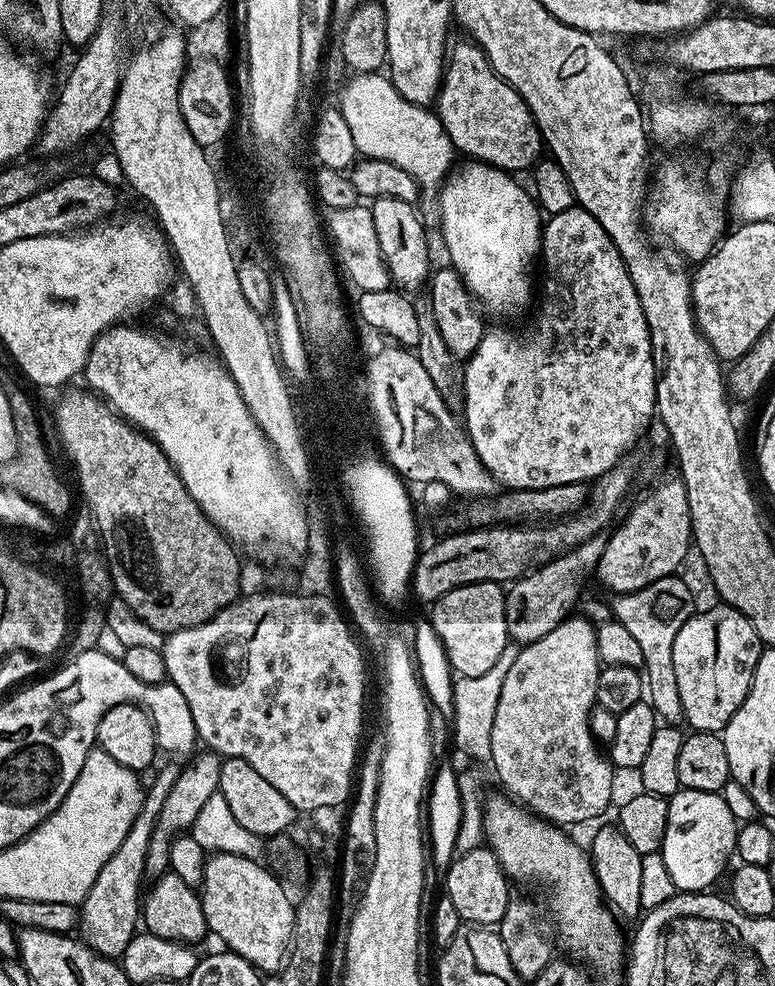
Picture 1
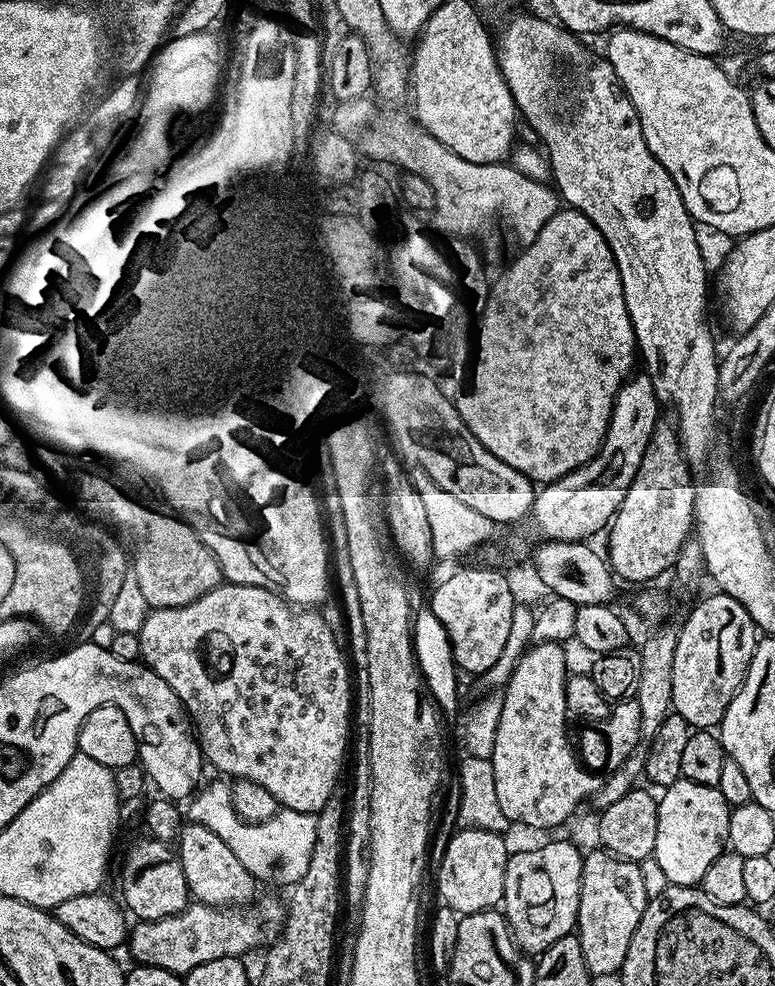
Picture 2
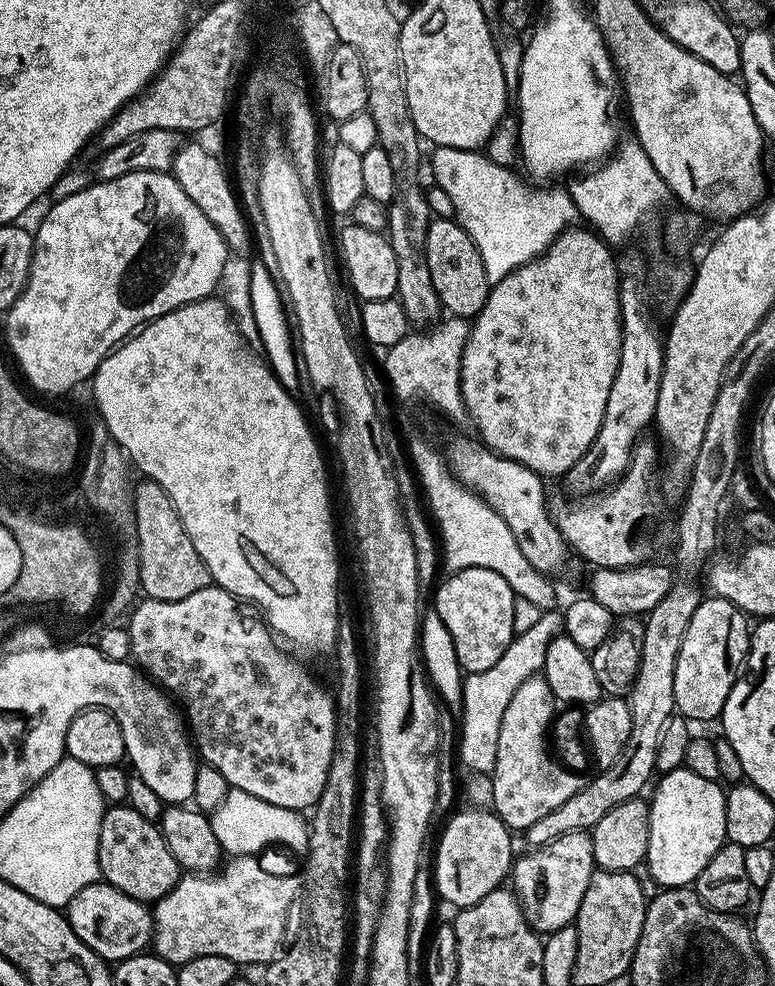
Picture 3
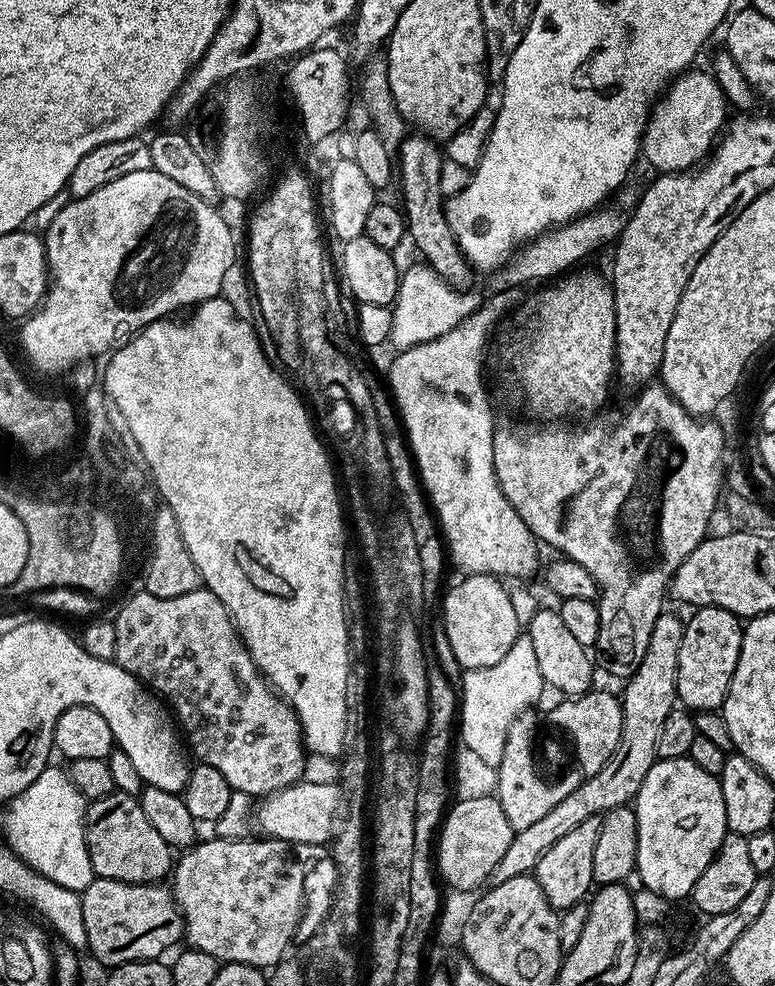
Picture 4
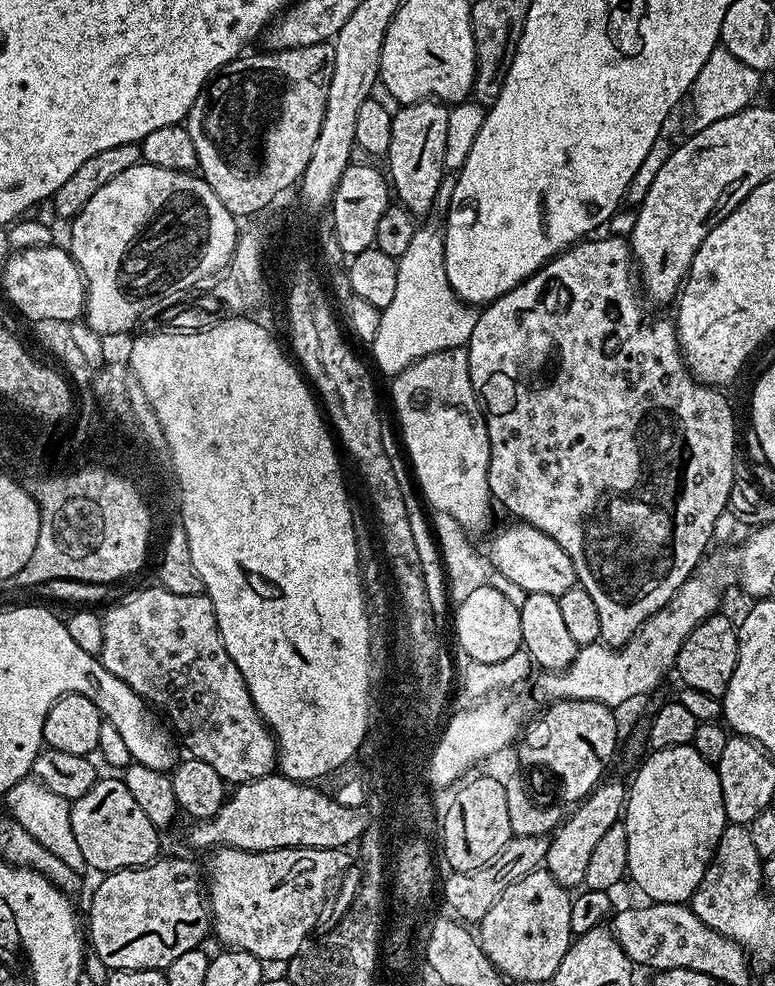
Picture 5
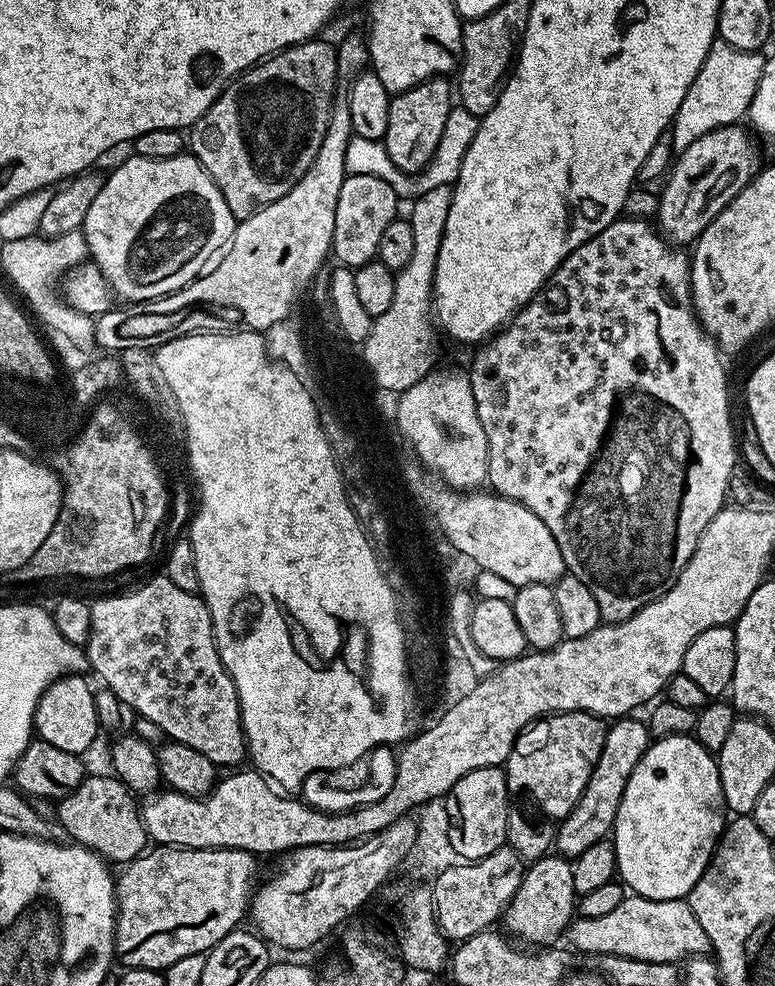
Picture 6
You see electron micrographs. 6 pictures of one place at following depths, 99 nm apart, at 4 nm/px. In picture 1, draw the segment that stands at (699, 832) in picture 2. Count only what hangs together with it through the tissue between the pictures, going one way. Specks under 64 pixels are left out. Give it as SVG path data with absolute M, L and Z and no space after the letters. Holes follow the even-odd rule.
M681 788L668 800L668 817L666 818L666 838L664 839L664 861L666 870L670 870L670 878L674 878L674 886L682 892L702 892L711 889L712 883L729 867L728 859L733 859L736 850L736 834L738 821L730 814L730 806L726 806L723 795L719 792L703 792Z

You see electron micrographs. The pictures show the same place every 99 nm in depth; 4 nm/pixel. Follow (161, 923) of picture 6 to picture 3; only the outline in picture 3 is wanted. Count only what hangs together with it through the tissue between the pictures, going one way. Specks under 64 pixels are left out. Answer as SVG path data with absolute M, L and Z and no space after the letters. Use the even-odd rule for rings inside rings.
M103 882L78 890L66 906L66 915L74 934L78 934L78 938L105 962L119 962L141 955L152 943L153 909L145 901L130 898L130 894L122 894L122 890Z

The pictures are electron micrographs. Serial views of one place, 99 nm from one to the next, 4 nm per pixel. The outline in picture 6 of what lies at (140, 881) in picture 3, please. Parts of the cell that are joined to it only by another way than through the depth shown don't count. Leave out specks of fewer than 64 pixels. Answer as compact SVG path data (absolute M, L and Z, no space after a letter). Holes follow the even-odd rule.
M85 775L78 790L59 801L60 824L69 841L89 848L113 865L123 866L141 855L149 847L150 841L137 797L115 775L107 775Z

